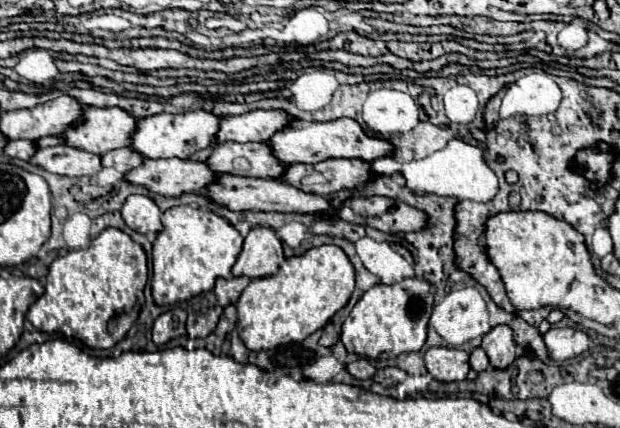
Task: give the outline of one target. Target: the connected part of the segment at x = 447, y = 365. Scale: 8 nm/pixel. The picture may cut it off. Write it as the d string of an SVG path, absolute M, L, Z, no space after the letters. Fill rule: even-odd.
M430 348L424 354L424 362L428 372L440 382L456 382L466 380L470 372L470 354L458 348Z

